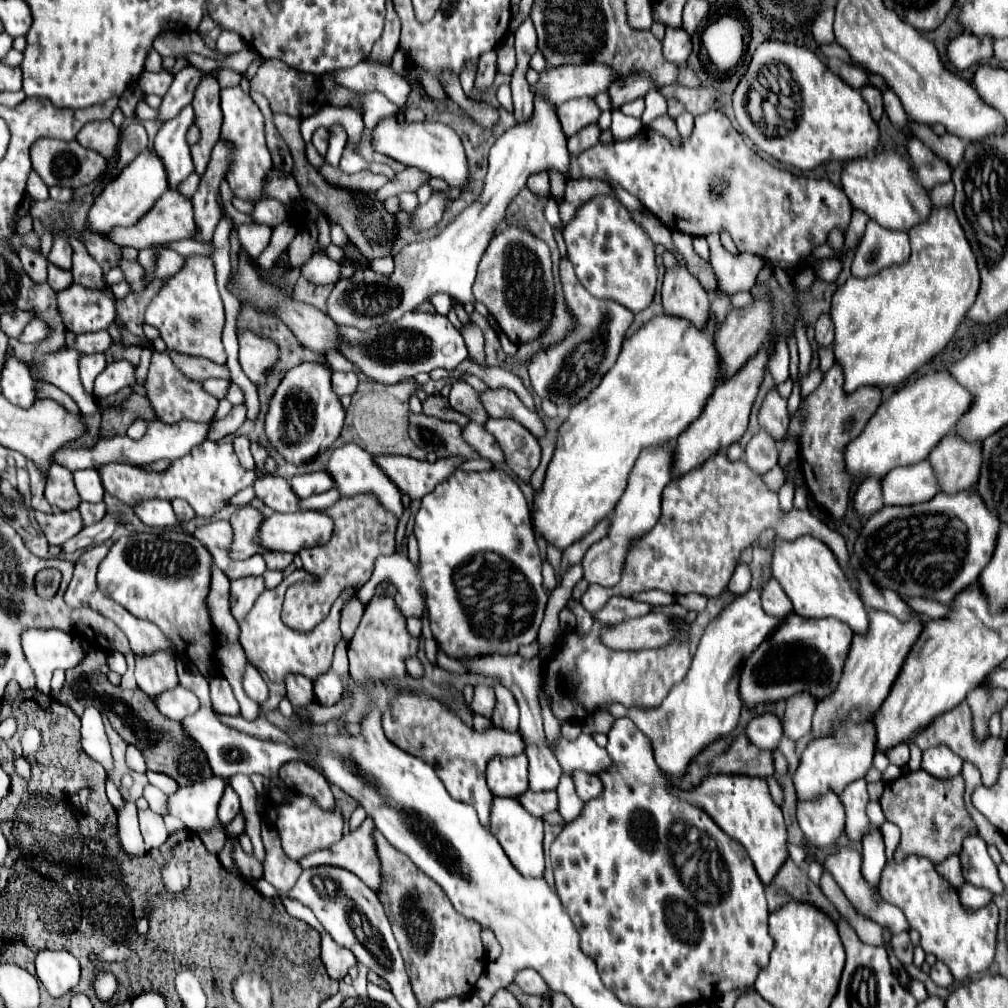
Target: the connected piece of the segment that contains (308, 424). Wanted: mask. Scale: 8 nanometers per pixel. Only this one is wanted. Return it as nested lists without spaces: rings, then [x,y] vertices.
[[[317,362],[295,366],[281,380],[267,412],[267,436],[273,448],[293,464],[313,460],[319,450],[327,450],[339,436],[345,420],[345,410],[339,396],[331,388],[331,368]]]

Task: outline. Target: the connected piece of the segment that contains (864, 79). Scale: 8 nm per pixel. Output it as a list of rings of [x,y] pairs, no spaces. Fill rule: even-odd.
[[[841,64],[841,66],[839,66],[839,76],[841,76],[849,86],[853,86],[853,88],[857,88],[857,90],[861,90],[863,86],[869,84],[867,72],[863,72],[861,68],[851,66],[851,64]]]

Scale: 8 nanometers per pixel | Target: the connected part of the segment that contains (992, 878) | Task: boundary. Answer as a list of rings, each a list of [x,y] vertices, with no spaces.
[[[967,834],[963,842],[963,852],[959,852],[961,858],[961,872],[965,874],[965,882],[977,888],[987,888],[993,894],[1001,894],[1003,886],[997,876],[997,866],[987,854],[987,844],[977,834]]]

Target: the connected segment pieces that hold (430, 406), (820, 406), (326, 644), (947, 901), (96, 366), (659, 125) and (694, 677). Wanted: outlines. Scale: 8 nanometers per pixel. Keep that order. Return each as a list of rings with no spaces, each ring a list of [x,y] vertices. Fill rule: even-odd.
[[[429,396],[425,402],[423,402],[423,412],[427,416],[433,416],[433,418],[439,418],[439,420],[447,420],[447,422],[457,422],[461,426],[467,426],[469,424],[469,416],[463,416],[463,414],[457,414],[447,398],[441,398],[441,396]]]
[[[833,364],[833,368],[825,374],[821,386],[801,402],[795,418],[789,424],[787,438],[799,436],[799,456],[805,486],[813,502],[827,510],[835,520],[845,516],[851,488],[855,484],[855,478],[849,478],[849,474],[845,474],[845,446],[861,434],[879,404],[879,388],[865,386],[847,396],[843,392],[843,370],[839,364]]]
[[[295,570],[291,576],[287,576],[275,590],[267,590],[263,592],[253,608],[249,610],[249,614],[245,616],[243,622],[239,622],[239,642],[241,648],[245,650],[245,658],[251,666],[255,666],[257,670],[263,672],[263,676],[271,682],[281,682],[285,680],[285,674],[293,672],[293,674],[303,674],[311,680],[315,680],[317,676],[325,674],[325,670],[329,670],[331,660],[333,660],[333,650],[337,646],[337,642],[341,640],[341,632],[339,632],[339,616],[341,616],[341,608],[345,606],[347,598],[351,594],[355,594],[353,590],[345,590],[341,592],[341,596],[337,598],[337,602],[333,602],[333,608],[329,612],[329,616],[311,632],[295,632],[289,626],[285,626],[281,622],[281,606],[283,606],[283,598],[285,598],[285,590],[289,586],[293,586],[299,580],[311,582],[313,576],[305,574],[305,570]]]
[[[907,856],[901,864],[887,864],[881,876],[879,892],[885,902],[903,910],[911,928],[921,934],[921,948],[947,964],[955,982],[963,982],[971,974],[985,972],[993,964],[999,924],[997,906],[991,902],[975,912],[963,910],[957,890],[935,872],[931,860],[923,856]]]
[[[91,354],[91,356],[81,356],[79,360],[81,366],[81,382],[85,386],[87,392],[93,390],[93,380],[97,378],[97,374],[101,374],[107,366],[105,362],[105,354]],[[101,356],[103,356],[103,366],[101,366]]]
[[[667,114],[661,116],[661,118],[657,118],[657,120],[653,120],[653,122],[651,122],[651,128],[657,130],[657,132],[661,132],[663,136],[669,136],[673,142],[677,142],[677,138],[679,138],[675,120],[673,120],[671,116],[667,116]]]
[[[749,590],[737,596],[705,628],[687,676],[677,682],[677,686],[673,686],[661,706],[653,710],[641,710],[609,704],[601,706],[601,710],[607,710],[613,718],[631,718],[649,738],[657,766],[661,766],[661,770],[667,774],[681,776],[695,754],[737,726],[739,712],[743,708],[743,700],[739,696],[739,672],[743,668],[743,662],[749,658],[749,654],[753,654],[757,646],[761,646],[769,634],[773,634],[775,626],[781,622],[783,618],[765,614],[761,608],[759,592]]]

